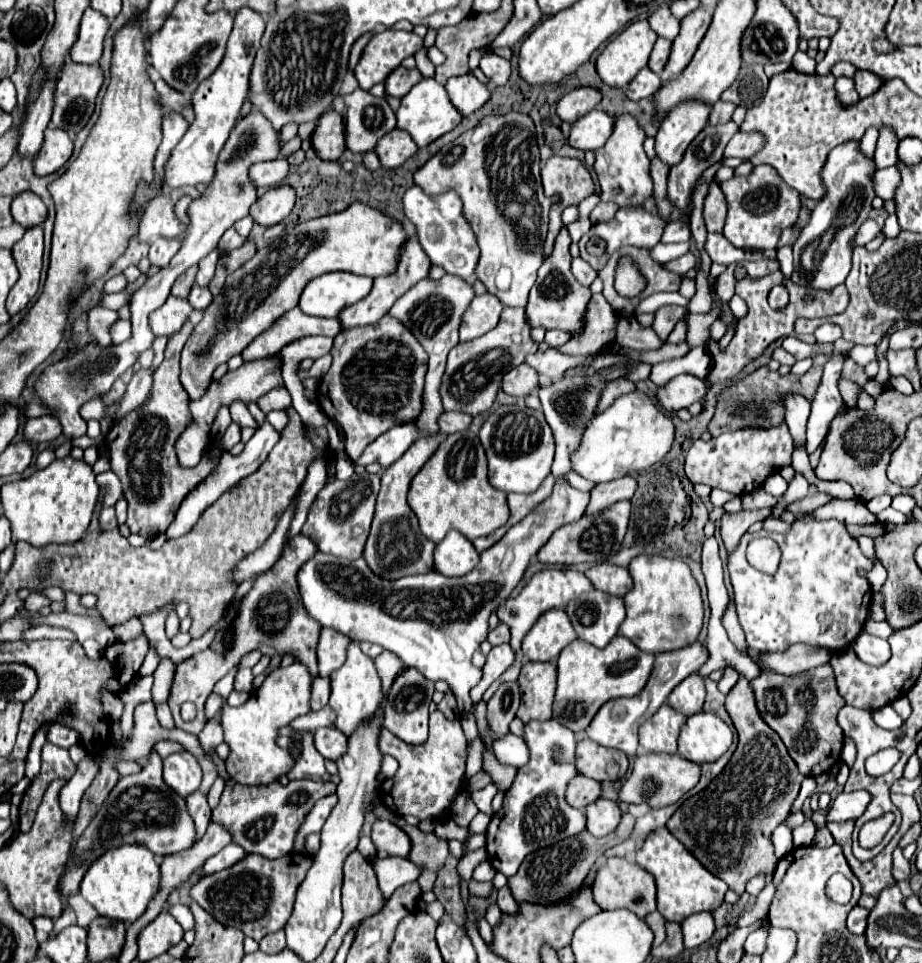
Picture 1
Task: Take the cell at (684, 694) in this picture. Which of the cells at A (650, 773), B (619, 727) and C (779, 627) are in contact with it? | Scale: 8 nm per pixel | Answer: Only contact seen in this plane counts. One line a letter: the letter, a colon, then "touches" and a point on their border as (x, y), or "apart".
A: apart
B: touches (678, 684)
C: apart

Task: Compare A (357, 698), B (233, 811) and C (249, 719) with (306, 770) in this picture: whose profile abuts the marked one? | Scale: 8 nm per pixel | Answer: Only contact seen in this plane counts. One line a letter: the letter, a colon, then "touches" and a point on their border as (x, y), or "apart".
A: touches (305, 729)
B: touches (311, 779)
C: touches (292, 767)

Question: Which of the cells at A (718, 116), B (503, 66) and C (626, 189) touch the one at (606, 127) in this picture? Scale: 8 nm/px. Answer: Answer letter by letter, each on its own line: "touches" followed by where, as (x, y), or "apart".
A: apart
B: apart
C: touches (609, 136)

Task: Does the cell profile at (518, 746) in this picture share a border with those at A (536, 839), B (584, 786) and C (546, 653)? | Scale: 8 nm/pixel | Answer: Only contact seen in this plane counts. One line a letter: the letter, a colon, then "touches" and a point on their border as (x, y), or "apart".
A: touches (528, 750)
B: apart
C: apart

